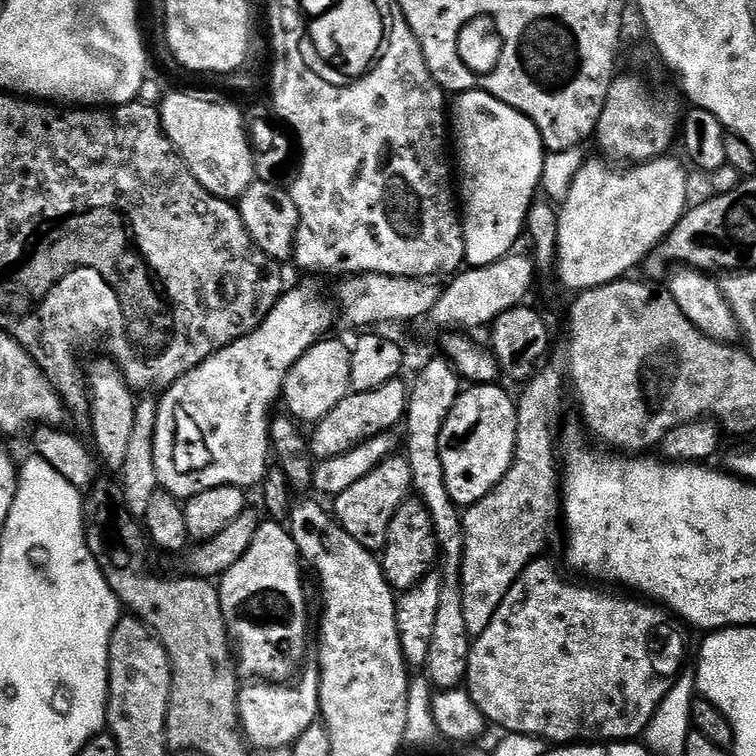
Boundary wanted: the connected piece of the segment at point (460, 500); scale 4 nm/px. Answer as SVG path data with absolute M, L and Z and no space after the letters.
M493 382L465 387L442 426L442 474L446 474L446 490L450 490L450 498L454 498L462 510L486 498L486 494L506 478L506 470L510 470L516 453L517 401L513 397L511 400L507 390L498 385Z

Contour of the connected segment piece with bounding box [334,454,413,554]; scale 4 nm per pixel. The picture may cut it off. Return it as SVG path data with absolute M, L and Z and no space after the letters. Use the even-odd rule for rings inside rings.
M393 454L389 460L383 460L378 467L370 470L366 478L354 482L350 490L344 490L334 498L334 517L351 538L356 539L369 551L380 554L388 541L388 531L394 514L398 514L398 510L404 505L404 501L409 499L412 491L412 475L407 455Z

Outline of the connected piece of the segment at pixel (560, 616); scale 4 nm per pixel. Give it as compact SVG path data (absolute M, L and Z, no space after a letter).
M547 558L532 560L530 566L522 570L518 582L510 586L510 594L506 594L502 606L498 606L494 622L490 622L490 626L486 626L486 630L472 641L466 691L474 698L478 710L482 710L485 721L492 723L493 720L498 727L505 728L503 730L505 733L536 736L552 746L571 746L577 742L632 742L645 735L659 704L670 694L677 676L685 671L684 655L688 652L688 636L684 633L686 625L680 617L673 616L667 608L655 602L637 598L632 594L619 596L616 593L619 591L616 590L603 592L600 589L603 587L588 584L575 584L574 581L567 580Z

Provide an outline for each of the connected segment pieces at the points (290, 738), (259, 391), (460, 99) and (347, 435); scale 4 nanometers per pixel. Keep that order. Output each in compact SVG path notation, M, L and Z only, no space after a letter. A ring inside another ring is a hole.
M308 666L299 673L298 679L289 684L273 684L271 682L252 682L240 689L240 727L244 730L245 741L256 750L278 750L291 748L296 740L311 726L317 723L320 713L319 686L320 670L316 666Z
M289 287L274 306L274 310L254 332L251 332L249 336L244 336L241 340L234 341L233 344L224 348L221 352L215 352L206 362L202 362L197 368L175 380L163 393L164 398L160 398L158 402L158 422L156 423L154 438L154 464L158 466L161 489L175 496L177 500L186 502L190 497L202 494L206 490L214 490L218 486L234 486L235 488L252 490L255 484L256 487L263 485L264 477L267 476L270 467L270 461L268 461L268 458L270 459L269 423L274 416L272 407L278 404L281 399L286 374L290 374L294 362L298 362L298 358L302 358L302 354L306 354L306 350L310 350L316 344L319 344L321 340L325 339L326 334L331 333L328 332L331 328L332 308L314 289Z
M462 92L451 101L450 136L454 141L454 164L458 169L464 258L468 268L486 268L509 255L515 249L512 247L519 242L520 235L525 235L528 211L541 191L540 179L546 155L544 139L538 126L526 118L526 114L485 92Z
M397 378L378 386L369 392L353 391L326 418L315 425L316 433L310 436L311 454L317 461L329 460L331 456L340 456L344 452L351 451L357 444L362 444L372 436L383 436L393 431L396 423L405 419L408 410L407 383Z

